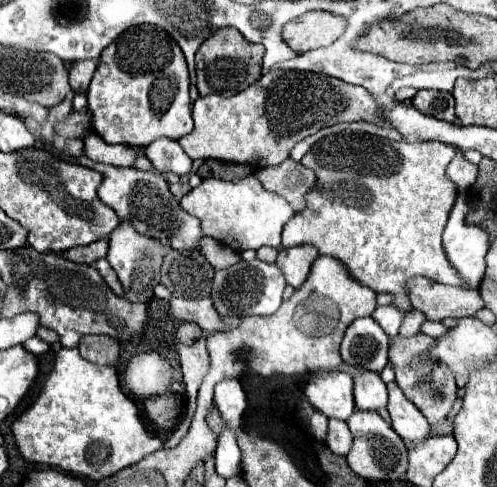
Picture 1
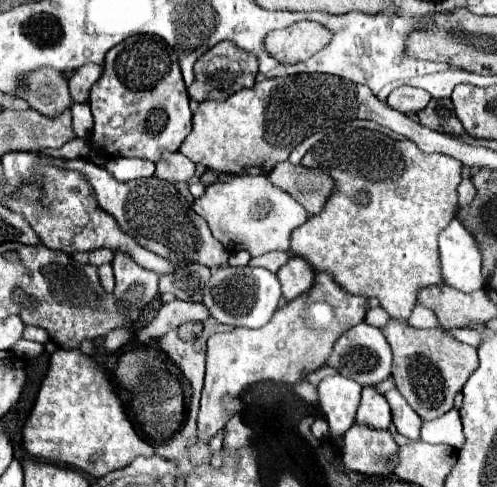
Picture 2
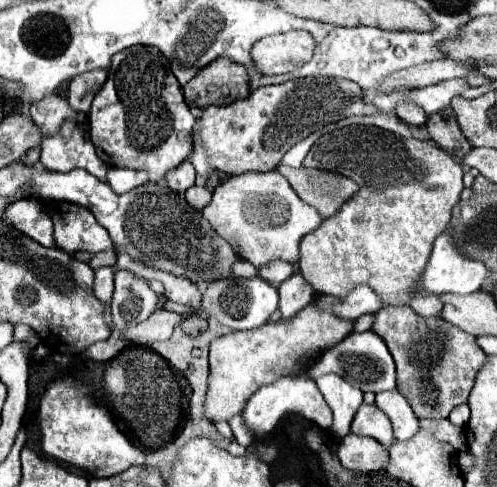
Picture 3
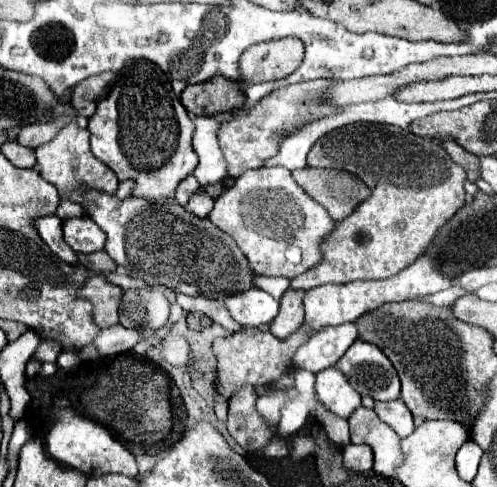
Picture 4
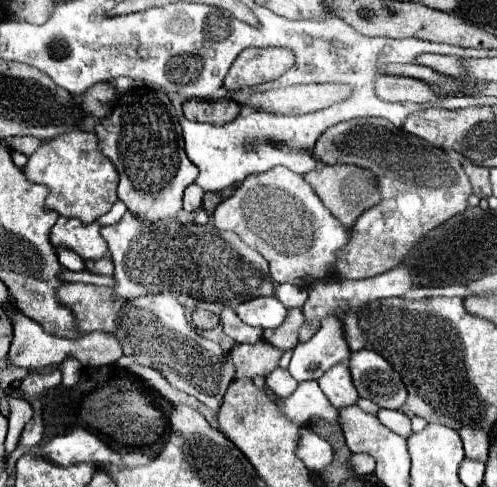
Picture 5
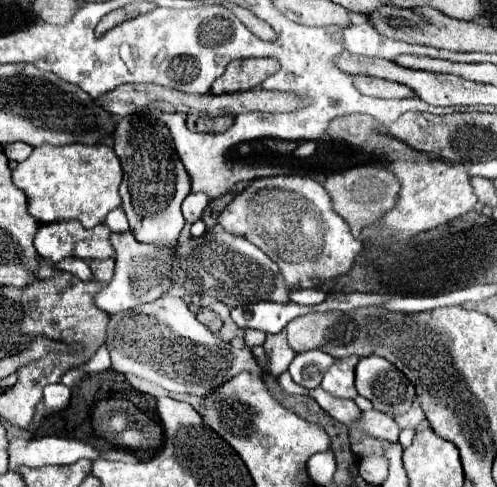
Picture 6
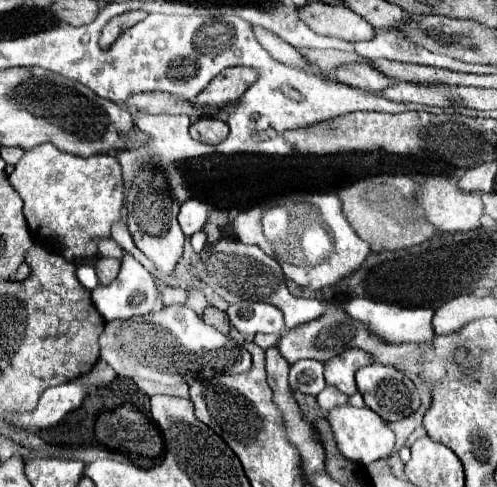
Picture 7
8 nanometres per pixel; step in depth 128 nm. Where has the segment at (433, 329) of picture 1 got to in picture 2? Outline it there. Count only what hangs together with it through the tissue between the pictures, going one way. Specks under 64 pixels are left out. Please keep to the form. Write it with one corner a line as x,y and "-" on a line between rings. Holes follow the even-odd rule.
444,328
444,332
448,336
454,336
456,340
460,340
464,344
470,344
470,346
480,344
480,334
476,330
470,330
470,328

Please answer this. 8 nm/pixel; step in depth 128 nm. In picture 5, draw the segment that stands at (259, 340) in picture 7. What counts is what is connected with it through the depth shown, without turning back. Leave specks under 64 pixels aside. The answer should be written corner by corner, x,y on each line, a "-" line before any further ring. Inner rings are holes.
228,306
222,308
220,312
220,320
224,326
224,334
228,334
234,342
246,342
246,344
254,344
258,340
262,340
262,328
254,328
244,324
234,310
230,310

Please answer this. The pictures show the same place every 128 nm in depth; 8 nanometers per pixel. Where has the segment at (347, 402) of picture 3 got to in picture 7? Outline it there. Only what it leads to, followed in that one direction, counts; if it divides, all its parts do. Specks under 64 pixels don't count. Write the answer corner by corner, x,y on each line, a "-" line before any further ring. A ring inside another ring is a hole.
350,348
348,352
342,352
326,362
326,370
324,370
326,384
338,388
346,396
352,396
358,392
354,374
358,368
362,368
366,364
372,364
372,356
368,356
368,352
364,352
364,350

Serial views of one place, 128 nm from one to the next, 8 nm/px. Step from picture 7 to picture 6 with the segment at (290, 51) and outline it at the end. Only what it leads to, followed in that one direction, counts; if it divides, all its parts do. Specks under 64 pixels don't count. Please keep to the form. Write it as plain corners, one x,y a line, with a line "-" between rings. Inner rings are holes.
224,2
224,6
230,8
236,14
236,18
240,18
258,38
262,38
262,40
274,40
276,38
274,30
264,20
260,20
258,16
254,16
250,10
246,10
246,8
238,6
238,4
232,4
232,2

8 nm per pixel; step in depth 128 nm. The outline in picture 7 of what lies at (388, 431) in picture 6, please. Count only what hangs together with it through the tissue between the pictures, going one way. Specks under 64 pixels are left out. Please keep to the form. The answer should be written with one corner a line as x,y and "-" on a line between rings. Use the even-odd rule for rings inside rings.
350,404
346,406
340,406
340,408
334,408
330,414
328,414
328,422
334,430
334,436
336,436
336,442
338,442
338,448
340,452
348,458
348,460
354,460
354,462
360,462
362,464
370,464
374,460
380,460
380,458
388,458
394,450
394,432
390,430
390,426
376,414
372,412
368,406
364,408
354,408

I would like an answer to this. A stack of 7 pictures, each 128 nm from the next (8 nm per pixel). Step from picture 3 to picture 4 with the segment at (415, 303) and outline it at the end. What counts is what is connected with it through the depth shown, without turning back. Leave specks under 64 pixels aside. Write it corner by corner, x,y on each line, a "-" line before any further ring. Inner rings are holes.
448,288
448,290
442,290
442,292
430,294
430,296
422,296
420,300
444,308
444,306
450,306
456,298
460,298
460,296
464,296
464,294
466,294
466,290
462,290
462,288

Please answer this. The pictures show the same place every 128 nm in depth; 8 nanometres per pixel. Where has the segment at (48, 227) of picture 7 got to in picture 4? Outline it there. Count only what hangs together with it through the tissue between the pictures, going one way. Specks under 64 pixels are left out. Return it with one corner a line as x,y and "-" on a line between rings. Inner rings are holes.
76,122
64,126
54,140
36,148
36,158
38,158
38,166
40,166
40,176
44,180
48,180
50,184
54,184
62,198
68,198
72,202
80,202
82,200
82,196
78,192
80,186
102,190
108,194
116,194
116,188
118,188
116,174
104,162
100,162
100,160
96,160
96,156
92,156
90,132
78,128

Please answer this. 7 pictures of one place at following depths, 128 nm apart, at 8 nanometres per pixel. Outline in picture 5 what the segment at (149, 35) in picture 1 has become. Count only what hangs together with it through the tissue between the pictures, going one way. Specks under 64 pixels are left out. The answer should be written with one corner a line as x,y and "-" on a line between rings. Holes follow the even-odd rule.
150,86
132,88
120,96
110,116
96,124
98,148
120,174
118,198
146,222
176,218
182,210
182,190
198,176
184,152
178,112
164,92

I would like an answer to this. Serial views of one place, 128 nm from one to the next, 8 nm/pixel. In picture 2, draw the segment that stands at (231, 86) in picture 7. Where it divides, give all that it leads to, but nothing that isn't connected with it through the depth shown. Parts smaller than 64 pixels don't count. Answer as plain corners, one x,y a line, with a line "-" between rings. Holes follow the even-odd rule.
296,22
284,30
274,30
266,38
266,50
282,64
308,60
332,40
332,32
318,22

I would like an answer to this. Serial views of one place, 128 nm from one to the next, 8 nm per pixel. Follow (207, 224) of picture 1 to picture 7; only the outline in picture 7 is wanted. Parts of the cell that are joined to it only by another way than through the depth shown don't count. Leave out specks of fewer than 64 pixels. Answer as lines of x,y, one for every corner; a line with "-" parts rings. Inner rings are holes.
302,192
284,194
280,202
238,212
232,220
232,228
242,244
260,246
268,256
280,262
288,280
308,288
324,288
340,282
344,276
358,270
370,254
370,246
356,236
342,214
338,196
332,192
306,192
304,196

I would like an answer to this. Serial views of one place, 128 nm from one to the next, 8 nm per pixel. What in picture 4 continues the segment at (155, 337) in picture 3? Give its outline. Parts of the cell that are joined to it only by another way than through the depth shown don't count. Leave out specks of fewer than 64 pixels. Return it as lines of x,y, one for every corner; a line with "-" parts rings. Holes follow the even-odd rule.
116,324
112,328
100,330
100,334
94,340
94,346
102,356
116,356
122,352
130,352
138,342
140,342
140,330

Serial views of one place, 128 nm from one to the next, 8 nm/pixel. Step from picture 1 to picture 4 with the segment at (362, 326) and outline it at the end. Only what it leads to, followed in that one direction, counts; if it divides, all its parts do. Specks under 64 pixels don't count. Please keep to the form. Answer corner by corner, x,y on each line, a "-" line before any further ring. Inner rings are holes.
356,340
334,366
362,396
372,396
374,400
400,398
398,374
376,344

